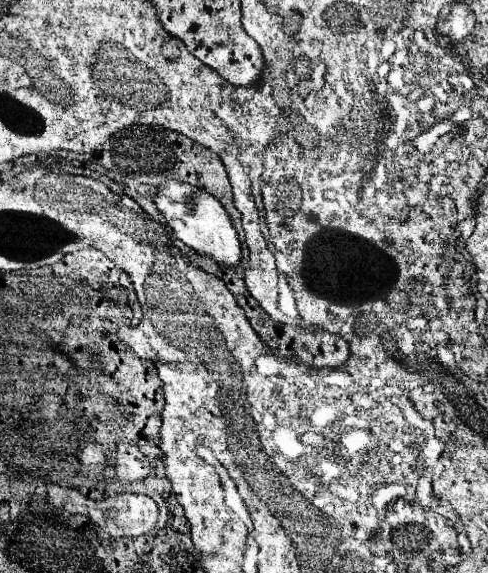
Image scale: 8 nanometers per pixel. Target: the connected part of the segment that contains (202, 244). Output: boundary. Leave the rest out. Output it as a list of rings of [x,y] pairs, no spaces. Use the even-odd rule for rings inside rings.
[[[169,179],[159,187],[155,205],[163,213],[167,223],[171,225],[173,235],[177,239],[181,239],[187,247],[195,249],[201,255],[209,255],[211,259],[215,259],[217,263],[221,263],[225,267],[235,267],[239,263],[241,243],[237,237],[237,231],[231,223],[229,213],[225,211],[221,201],[217,201],[217,197],[213,197],[211,193],[207,193],[195,185],[187,185],[185,181]]]

